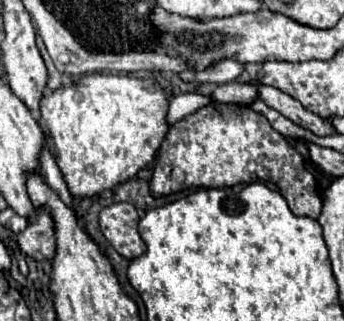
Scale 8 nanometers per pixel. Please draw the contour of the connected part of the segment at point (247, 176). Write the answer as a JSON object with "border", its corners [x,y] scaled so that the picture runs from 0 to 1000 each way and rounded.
{"border":[[[616,315],[610,327],[576,340],[558,358],[541,358],[535,371],[512,377],[448,502],[448,539],[436,558],[436,595],[442,607],[488,607],[517,601],[535,589],[564,583],[674,583],[692,570],[738,570],[767,564],[791,570],[820,614],[837,626],[837,645],[866,676],[901,676],[924,682],[936,664],[936,614],[919,589],[913,551],[890,533],[878,483],[814,421],[802,414],[773,364],[750,346],[738,346],[727,327],[674,327],[674,321],[634,321]]]}

